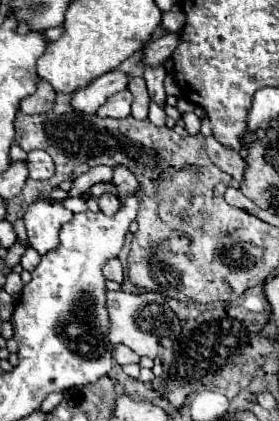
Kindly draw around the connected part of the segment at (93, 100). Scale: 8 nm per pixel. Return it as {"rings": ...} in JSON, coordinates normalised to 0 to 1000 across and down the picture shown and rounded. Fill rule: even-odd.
{"rings":[[[427,164],[391,169],[348,183],[333,197],[319,197],[305,211],[283,211],[276,221],[262,221],[254,249],[297,268],[341,268],[398,226],[455,211],[455,197],[462,197],[455,173]]]}

